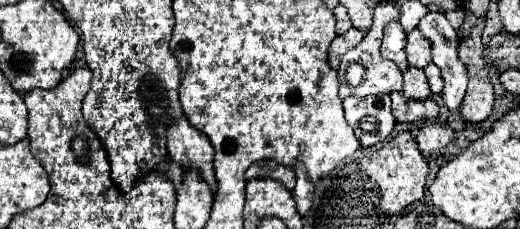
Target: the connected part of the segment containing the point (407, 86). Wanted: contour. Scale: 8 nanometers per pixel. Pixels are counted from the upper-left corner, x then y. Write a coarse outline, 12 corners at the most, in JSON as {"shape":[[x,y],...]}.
{"shape":[[406,70],[402,94],[410,100],[430,96],[424,70]]}

